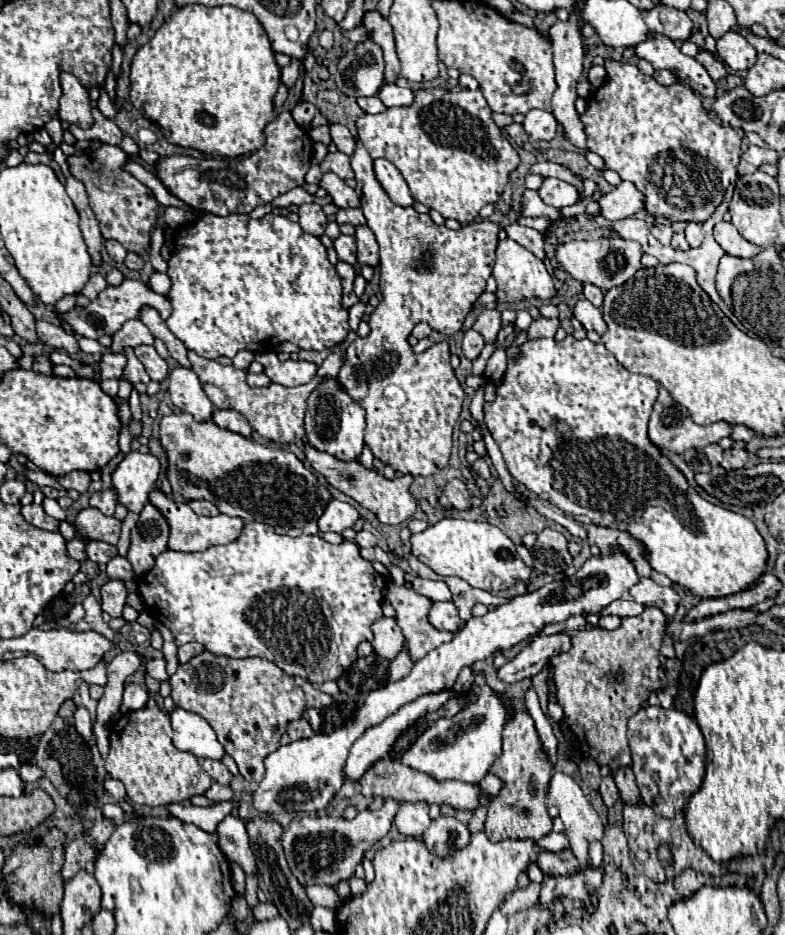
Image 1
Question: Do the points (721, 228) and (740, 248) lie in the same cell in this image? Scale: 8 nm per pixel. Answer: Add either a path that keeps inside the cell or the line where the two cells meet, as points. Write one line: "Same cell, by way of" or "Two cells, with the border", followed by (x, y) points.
Same cell, by way of (734, 238)

